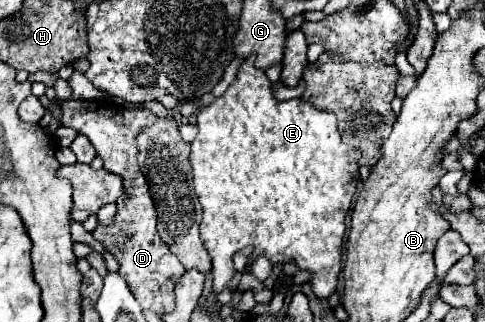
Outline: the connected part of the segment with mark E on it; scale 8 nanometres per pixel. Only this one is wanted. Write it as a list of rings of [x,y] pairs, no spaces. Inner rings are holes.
[[[252,55],[242,63],[238,77],[228,87],[228,91],[196,115],[198,135],[192,141],[190,163],[194,175],[194,191],[204,209],[200,237],[212,257],[214,291],[222,305],[230,303],[236,291],[252,291],[256,303],[268,305],[272,301],[272,291],[266,289],[264,283],[260,283],[250,273],[252,261],[258,255],[264,255],[272,265],[296,263],[300,269],[310,271],[310,285],[314,295],[320,299],[330,297],[336,291],[338,273],[342,267],[340,257],[346,231],[344,219],[361,182],[358,165],[360,151],[342,143],[334,113],[318,111],[316,107],[300,99],[276,101],[270,85],[272,83],[264,75],[264,71],[254,67]],[[244,247],[254,247],[254,251],[250,255],[248,267],[244,269],[238,289],[230,289],[228,281],[234,277],[232,257]]]

